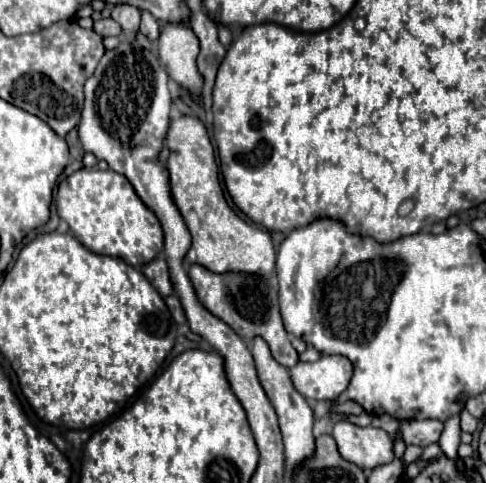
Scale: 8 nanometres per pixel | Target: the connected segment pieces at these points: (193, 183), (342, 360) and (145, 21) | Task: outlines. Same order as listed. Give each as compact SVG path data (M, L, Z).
M189 114L173 118L165 136L165 146L169 148L169 158L165 166L169 170L171 196L193 238L185 262L201 264L211 272L235 270L235 272L269 276L275 270L275 258L277 258L271 236L263 232L259 226L247 224L225 202L223 188L219 184L219 168L215 164L215 152L201 120Z
M323 354L317 362L297 362L289 374L297 392L307 400L333 400L347 388L353 366L345 356Z
M149 12L141 14L141 34L147 36L149 40L157 40L159 38L159 22Z

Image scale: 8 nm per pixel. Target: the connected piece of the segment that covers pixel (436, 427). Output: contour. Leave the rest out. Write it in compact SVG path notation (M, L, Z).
M405 420L401 422L401 438L405 444L415 444L415 446L429 446L433 442L439 442L443 430L441 420Z

